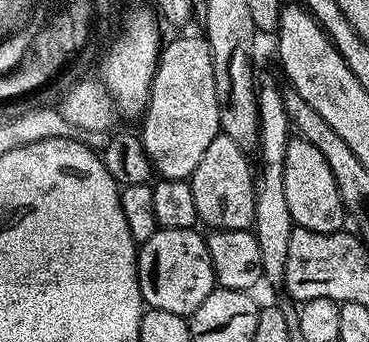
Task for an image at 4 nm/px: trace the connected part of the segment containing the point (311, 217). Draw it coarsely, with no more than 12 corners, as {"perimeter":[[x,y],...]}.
{"perimeter":[[287,145],[284,192],[293,224],[341,230],[346,214],[320,151]]}

